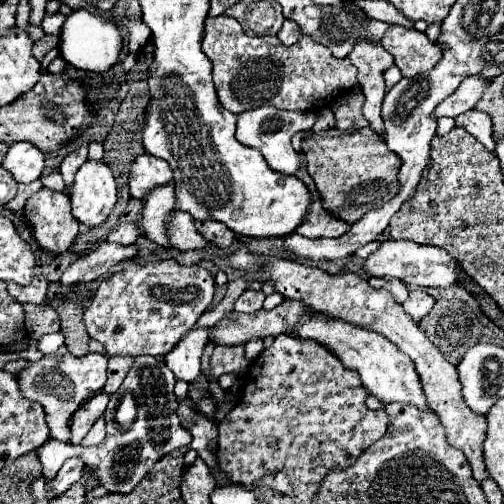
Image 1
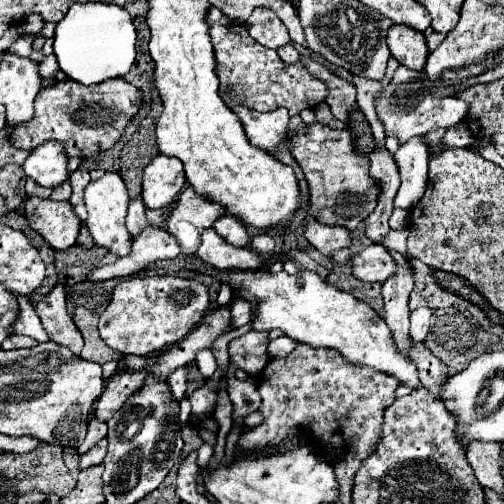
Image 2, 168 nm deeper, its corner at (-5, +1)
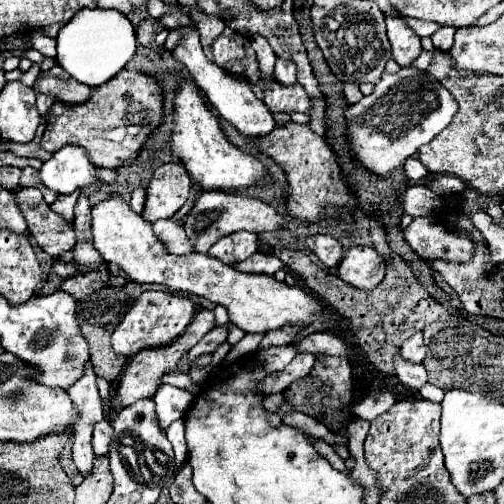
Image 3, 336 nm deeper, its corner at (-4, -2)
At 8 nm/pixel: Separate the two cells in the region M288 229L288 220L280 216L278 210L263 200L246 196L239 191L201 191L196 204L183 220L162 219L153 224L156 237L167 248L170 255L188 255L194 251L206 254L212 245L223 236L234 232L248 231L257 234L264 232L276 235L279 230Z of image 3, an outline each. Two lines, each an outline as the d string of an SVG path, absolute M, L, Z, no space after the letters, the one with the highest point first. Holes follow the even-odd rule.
M201 191L197 195L196 204L190 213L183 218L185 232L195 245L195 251L206 254L212 245L216 244L223 236L234 232L248 231L257 234L264 232L276 235L279 230L288 229L288 220L280 216L278 210L269 206L263 200L246 196L239 191Z
M172 218L158 220L153 224L153 230L170 255L188 255L195 251L195 245L192 245L185 232L183 220Z

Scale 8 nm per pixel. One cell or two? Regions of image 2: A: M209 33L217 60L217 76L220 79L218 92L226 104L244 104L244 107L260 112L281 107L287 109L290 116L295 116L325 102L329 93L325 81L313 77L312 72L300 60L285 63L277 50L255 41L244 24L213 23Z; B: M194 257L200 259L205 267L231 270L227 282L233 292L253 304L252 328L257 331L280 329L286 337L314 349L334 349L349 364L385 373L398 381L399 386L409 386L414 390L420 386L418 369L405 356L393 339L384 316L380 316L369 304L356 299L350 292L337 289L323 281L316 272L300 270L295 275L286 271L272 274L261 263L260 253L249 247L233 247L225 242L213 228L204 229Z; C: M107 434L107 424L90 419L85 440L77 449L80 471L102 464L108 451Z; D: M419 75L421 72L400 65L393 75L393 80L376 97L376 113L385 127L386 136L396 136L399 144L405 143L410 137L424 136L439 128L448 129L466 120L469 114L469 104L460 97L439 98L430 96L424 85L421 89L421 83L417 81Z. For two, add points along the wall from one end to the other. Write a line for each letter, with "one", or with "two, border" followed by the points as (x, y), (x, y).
A: one
B: two, border (263, 268), (247, 269), (231, 270)
C: two, border (106, 438), (101, 438), (78, 456)
D: one

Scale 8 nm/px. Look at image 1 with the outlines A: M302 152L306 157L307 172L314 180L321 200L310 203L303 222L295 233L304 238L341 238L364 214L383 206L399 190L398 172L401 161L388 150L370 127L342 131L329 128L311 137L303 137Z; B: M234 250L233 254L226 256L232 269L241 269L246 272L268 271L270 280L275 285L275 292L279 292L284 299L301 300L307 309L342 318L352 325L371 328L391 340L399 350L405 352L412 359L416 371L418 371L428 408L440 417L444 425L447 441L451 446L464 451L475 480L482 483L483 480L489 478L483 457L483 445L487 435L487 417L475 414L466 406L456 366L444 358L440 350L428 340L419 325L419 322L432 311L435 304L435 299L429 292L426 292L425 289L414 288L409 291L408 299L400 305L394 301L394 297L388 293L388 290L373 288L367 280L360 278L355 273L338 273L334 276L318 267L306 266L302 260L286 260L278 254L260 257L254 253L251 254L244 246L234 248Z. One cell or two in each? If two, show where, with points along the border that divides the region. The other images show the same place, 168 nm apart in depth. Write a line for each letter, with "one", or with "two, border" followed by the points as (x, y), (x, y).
A: two, border (321, 200), (320, 203), (323, 207), (336, 217), (350, 224)
B: two, border (401, 305), (407, 315), (418, 323)

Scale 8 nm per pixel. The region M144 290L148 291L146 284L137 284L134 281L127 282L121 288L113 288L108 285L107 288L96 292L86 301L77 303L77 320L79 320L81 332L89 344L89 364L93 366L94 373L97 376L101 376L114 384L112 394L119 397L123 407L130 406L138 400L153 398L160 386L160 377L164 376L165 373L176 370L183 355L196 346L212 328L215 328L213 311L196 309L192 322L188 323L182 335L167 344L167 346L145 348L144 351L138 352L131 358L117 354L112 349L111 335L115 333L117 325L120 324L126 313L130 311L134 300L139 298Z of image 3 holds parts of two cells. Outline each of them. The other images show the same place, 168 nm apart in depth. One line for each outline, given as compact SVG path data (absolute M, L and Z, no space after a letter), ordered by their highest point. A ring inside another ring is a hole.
M134 281L127 282L121 288L113 288L111 285L108 285L107 288L96 292L95 295L89 297L86 301L79 301L77 303L77 320L79 320L81 332L89 344L89 364L93 366L94 373L97 376L105 378L110 383L115 384L119 380L123 369L125 369L130 359L122 354L117 354L112 349L111 335L115 333L117 325L120 324L126 313L130 311L134 300L139 298L144 290L148 291L146 284L137 284Z
M196 309L192 322L188 323L187 328L176 340L173 340L167 346L145 348L144 351L138 352L129 359L125 369L123 369L123 373L121 373L121 377L114 384L112 394L119 397L119 401L123 404L123 407L130 406L138 400L153 398L160 386L160 377L164 376L165 373L176 370L183 355L196 346L212 328L215 328L213 311Z

